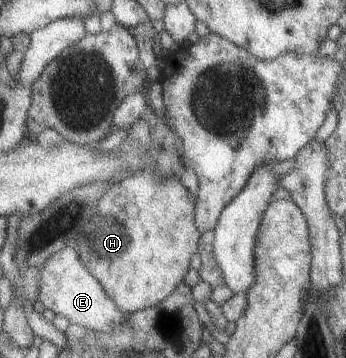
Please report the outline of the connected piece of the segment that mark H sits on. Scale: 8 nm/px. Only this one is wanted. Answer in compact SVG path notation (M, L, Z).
M151 167L115 183L98 200L96 215L86 228L78 236L82 261L102 282L117 306L131 314L155 306L175 292L191 268L191 258L197 254L202 237L196 223L196 198L183 186L179 176L162 177Z

